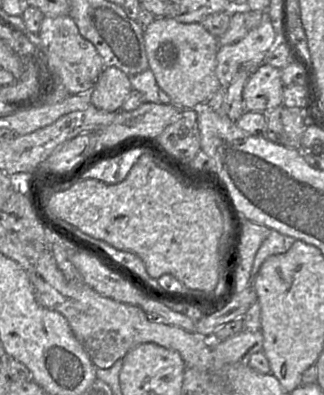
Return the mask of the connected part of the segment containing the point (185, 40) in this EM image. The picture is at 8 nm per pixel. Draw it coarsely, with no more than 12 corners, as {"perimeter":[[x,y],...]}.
{"perimeter":[[157,17],[144,31],[158,86],[179,110],[222,88],[218,37]]}

